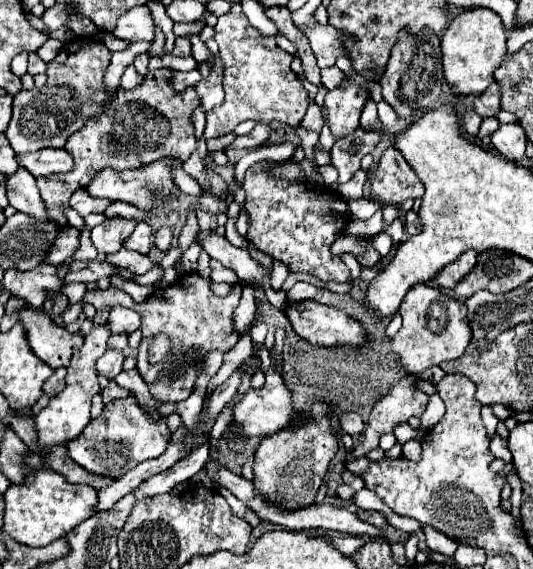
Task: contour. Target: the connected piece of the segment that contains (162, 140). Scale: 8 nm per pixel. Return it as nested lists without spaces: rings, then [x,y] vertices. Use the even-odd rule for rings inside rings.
[[[158,68],[154,72],[148,72],[140,86],[132,90],[118,88],[110,104],[106,104],[106,110],[102,110],[98,118],[86,122],[84,130],[78,130],[68,138],[64,150],[74,158],[74,168],[60,176],[38,178],[38,188],[46,204],[48,218],[56,220],[62,228],[68,226],[64,208],[70,208],[74,190],[82,188],[82,184],[90,184],[90,178],[94,178],[98,170],[130,170],[164,158],[190,158],[196,148],[194,124],[190,116],[198,106],[198,94],[194,88],[174,92],[168,84],[170,76],[172,72],[168,68]]]

